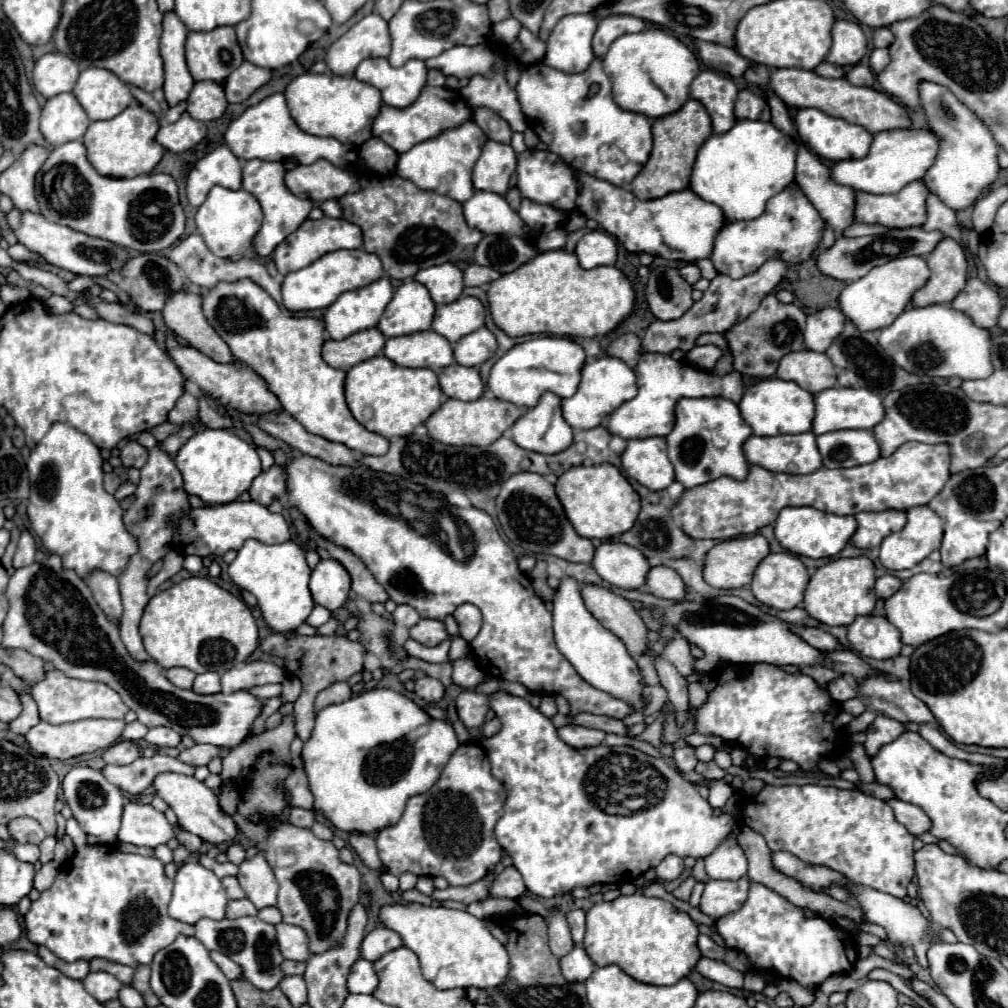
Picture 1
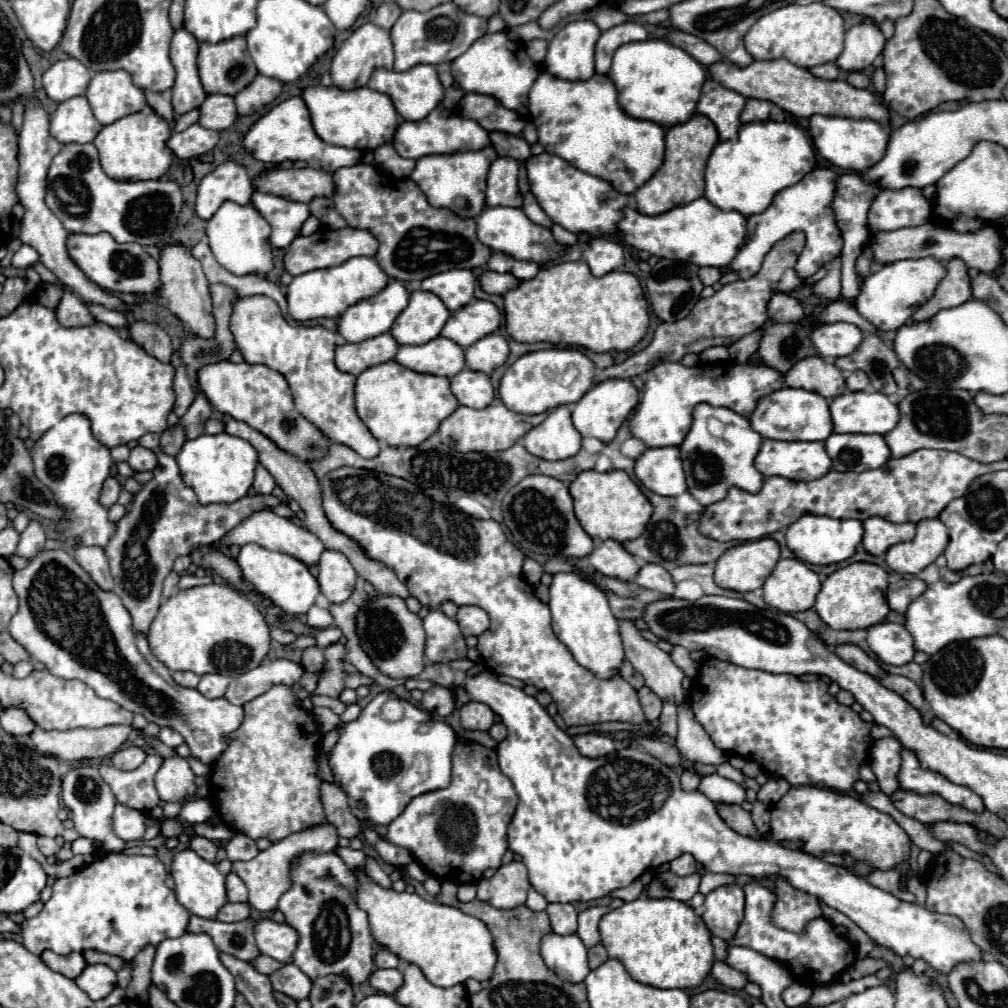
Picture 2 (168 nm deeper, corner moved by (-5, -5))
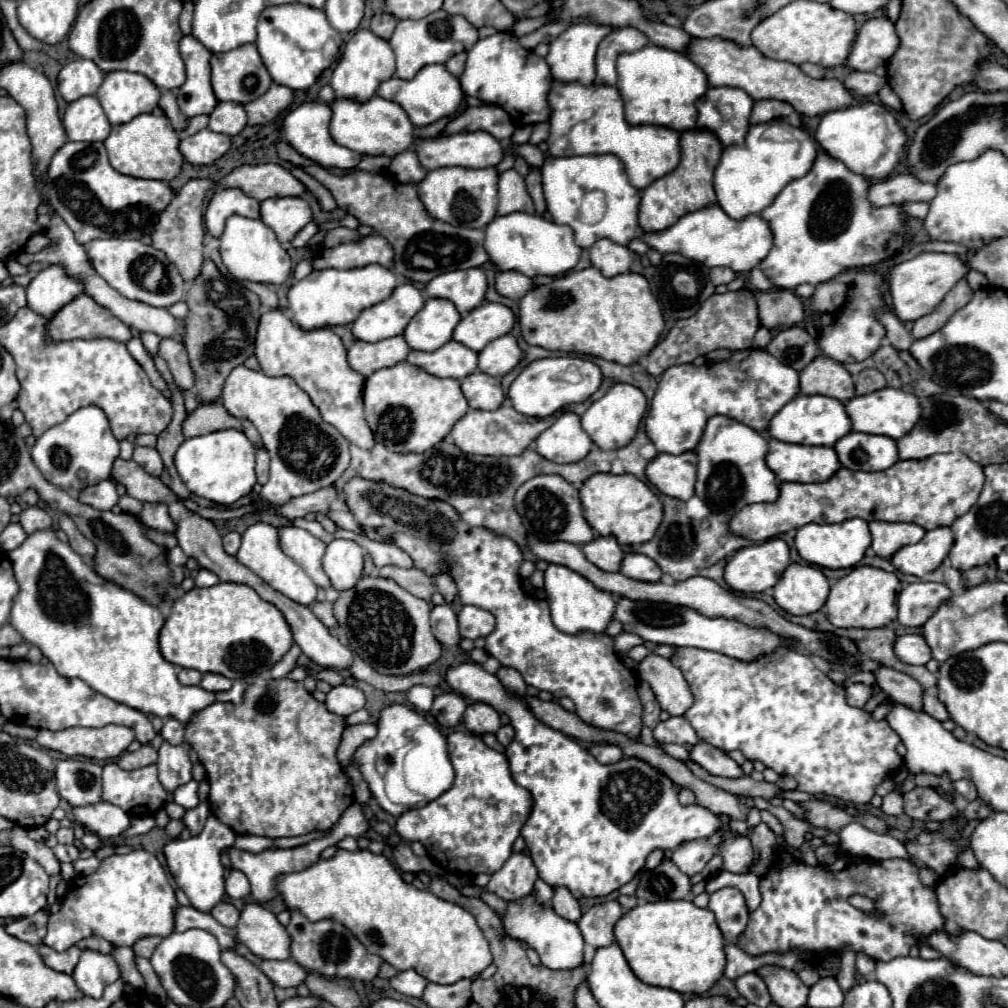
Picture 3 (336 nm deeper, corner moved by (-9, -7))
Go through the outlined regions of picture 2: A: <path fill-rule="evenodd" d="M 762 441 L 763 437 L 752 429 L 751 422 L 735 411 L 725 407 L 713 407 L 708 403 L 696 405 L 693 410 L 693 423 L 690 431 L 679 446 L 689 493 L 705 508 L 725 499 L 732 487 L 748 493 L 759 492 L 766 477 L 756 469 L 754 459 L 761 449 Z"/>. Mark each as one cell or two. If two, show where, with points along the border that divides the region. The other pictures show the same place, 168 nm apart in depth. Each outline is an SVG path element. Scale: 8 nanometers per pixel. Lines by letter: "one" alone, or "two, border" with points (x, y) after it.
A: one

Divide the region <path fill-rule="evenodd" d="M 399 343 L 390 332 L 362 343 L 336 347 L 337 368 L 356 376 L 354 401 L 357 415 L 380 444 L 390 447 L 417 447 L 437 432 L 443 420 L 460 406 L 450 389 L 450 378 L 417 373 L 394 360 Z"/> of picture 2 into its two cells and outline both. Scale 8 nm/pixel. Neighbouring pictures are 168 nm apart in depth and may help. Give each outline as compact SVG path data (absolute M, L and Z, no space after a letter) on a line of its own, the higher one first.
M390 332L373 336L362 343L346 343L336 347L334 361L337 368L354 376L363 371L394 360L399 343Z
M395 360L369 367L356 376L357 415L380 444L417 447L437 432L443 420L460 406L450 389L450 378L417 373Z

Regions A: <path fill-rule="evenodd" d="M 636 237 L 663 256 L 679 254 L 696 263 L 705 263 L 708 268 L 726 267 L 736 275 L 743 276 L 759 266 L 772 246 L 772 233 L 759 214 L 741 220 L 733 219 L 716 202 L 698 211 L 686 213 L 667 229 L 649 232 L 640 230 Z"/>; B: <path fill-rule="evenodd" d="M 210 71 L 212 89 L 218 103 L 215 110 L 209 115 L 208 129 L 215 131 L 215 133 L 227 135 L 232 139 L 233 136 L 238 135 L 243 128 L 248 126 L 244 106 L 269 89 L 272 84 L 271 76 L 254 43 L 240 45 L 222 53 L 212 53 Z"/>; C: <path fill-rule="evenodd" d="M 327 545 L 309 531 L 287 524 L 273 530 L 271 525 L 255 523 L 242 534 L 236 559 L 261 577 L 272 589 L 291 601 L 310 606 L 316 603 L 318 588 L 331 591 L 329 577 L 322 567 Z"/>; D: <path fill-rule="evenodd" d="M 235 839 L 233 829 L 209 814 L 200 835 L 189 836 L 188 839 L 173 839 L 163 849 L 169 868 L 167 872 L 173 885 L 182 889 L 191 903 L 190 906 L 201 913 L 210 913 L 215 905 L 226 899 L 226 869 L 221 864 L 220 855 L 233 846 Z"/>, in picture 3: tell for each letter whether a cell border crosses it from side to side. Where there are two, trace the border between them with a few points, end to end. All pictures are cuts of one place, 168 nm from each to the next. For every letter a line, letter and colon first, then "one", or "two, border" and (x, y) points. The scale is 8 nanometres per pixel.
A: one
B: two, border (218, 102), (220, 100), (233, 100), (243, 106)
C: two, border (274, 530), (278, 546), (302, 568), (318, 587)
D: one

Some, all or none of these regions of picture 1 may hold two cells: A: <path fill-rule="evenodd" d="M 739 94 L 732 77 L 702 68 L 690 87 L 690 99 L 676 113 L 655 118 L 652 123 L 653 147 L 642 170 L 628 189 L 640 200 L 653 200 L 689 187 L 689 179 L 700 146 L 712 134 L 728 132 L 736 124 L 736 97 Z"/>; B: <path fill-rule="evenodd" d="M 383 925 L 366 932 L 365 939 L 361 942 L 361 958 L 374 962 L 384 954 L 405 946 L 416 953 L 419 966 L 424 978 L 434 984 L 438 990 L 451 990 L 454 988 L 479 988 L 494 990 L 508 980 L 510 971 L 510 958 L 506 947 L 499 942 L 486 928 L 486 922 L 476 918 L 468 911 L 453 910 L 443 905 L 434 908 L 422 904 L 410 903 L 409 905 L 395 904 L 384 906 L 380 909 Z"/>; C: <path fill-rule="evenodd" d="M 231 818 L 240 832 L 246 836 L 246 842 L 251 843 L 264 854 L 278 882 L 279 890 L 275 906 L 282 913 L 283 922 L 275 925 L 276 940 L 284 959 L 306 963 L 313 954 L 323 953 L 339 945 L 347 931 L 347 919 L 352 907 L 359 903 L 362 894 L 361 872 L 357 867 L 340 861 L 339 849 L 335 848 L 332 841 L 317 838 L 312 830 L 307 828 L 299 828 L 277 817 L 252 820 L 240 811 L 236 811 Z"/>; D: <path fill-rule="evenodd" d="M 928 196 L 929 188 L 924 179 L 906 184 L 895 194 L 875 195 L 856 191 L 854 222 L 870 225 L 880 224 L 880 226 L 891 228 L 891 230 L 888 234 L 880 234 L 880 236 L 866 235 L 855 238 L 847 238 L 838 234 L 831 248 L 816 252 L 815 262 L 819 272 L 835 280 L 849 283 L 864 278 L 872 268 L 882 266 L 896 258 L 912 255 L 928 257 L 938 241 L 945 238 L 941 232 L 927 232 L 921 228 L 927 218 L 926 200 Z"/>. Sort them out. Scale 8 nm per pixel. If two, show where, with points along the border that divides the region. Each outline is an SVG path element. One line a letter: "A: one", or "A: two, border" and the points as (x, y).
A: two, border (690, 97), (693, 97), (703, 105), (703, 108), (709, 115), (713, 132)
B: two, border (382, 925), (392, 929), (401, 938), (403, 945)
C: two, border (283, 922), (298, 925), (304, 931), (308, 939), (308, 948), (313, 953)
D: two, border (920, 227), (905, 227), (891, 229)

